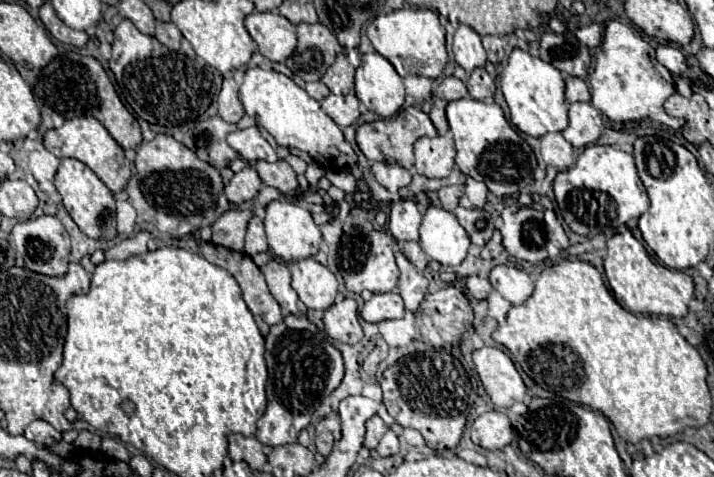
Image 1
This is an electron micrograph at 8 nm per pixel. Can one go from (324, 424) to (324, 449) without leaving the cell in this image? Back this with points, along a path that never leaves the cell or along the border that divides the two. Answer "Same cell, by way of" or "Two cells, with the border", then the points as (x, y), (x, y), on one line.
Same cell, by way of (321, 445)

